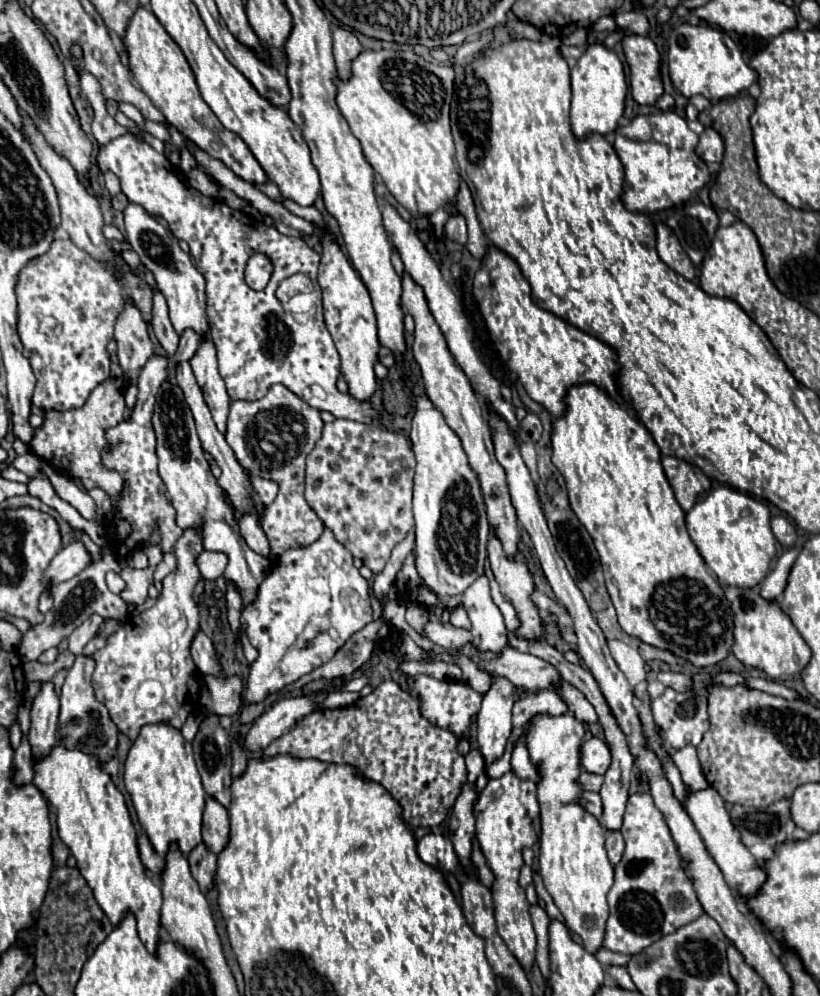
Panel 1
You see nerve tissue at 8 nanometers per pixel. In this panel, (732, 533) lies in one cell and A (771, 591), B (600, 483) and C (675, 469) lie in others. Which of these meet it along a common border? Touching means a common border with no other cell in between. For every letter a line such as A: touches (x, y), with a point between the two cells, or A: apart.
A: touches (769, 569)
B: touches (699, 552)
C: touches (699, 498)

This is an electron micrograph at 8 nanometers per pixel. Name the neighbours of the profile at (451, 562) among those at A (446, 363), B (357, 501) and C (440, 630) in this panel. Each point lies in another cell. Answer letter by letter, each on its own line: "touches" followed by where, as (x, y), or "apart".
A: touches (466, 456)
B: touches (413, 481)
C: apart

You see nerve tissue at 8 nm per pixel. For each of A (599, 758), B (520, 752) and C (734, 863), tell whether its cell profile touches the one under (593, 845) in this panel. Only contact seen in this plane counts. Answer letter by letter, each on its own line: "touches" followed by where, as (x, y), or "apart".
A: touches (579, 755)
B: touches (529, 754)
C: apart

